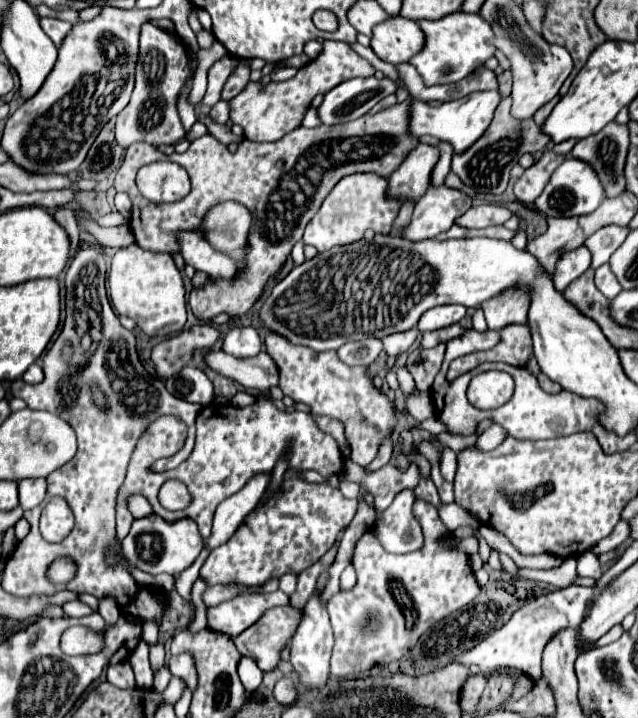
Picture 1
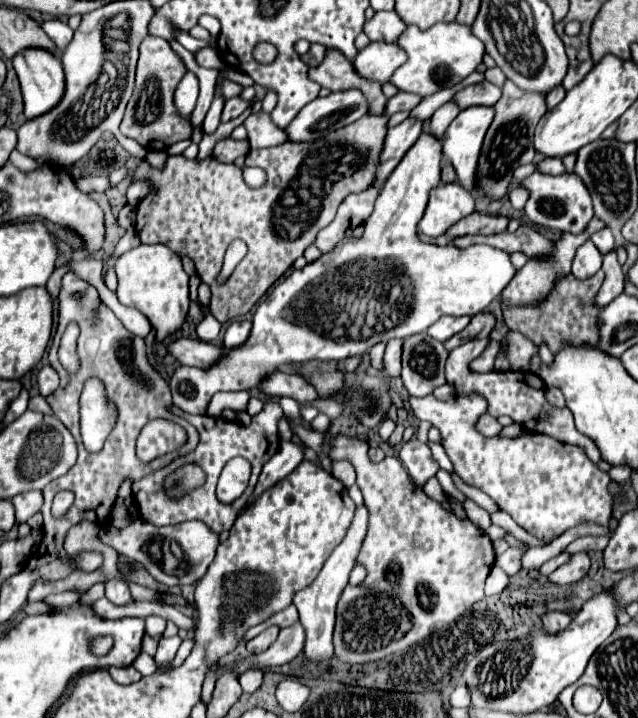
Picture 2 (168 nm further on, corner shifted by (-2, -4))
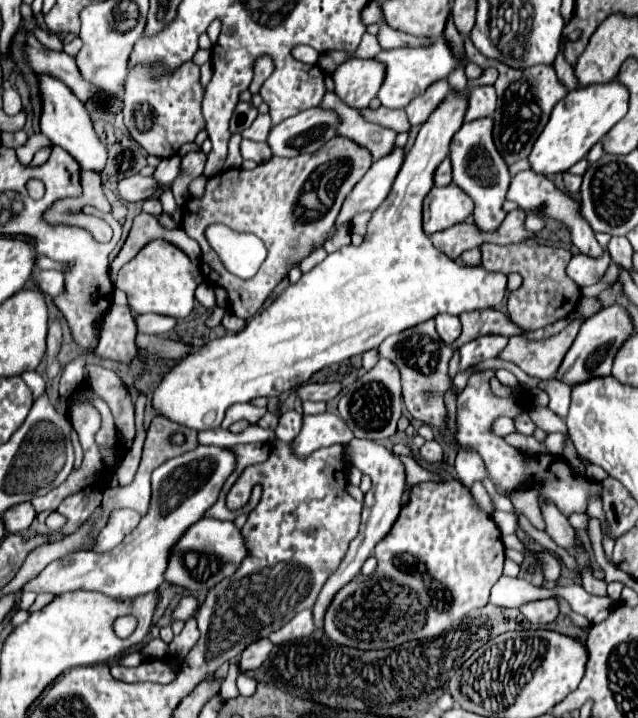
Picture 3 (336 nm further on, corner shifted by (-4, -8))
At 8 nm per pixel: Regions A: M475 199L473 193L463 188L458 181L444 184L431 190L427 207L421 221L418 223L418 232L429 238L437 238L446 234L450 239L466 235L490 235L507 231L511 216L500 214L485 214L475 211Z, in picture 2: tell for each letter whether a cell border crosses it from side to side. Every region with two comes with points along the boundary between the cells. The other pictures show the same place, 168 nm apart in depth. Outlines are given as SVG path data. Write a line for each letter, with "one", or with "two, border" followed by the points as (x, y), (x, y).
A: two, border (474, 211), (459, 219), (446, 233)

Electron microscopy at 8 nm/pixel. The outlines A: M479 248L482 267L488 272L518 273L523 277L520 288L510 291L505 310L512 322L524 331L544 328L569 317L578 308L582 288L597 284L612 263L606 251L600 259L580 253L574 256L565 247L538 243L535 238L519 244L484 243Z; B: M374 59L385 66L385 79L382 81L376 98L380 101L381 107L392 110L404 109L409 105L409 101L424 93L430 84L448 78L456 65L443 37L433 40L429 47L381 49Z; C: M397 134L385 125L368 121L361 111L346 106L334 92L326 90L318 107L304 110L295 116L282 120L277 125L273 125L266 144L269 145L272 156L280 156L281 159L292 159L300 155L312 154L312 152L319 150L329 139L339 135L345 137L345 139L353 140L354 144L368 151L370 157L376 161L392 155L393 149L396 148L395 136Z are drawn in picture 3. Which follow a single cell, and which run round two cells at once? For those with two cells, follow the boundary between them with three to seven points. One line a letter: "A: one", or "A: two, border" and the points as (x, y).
A: two, border (572, 255), (566, 265), (565, 273), (581, 288)
B: one
C: two, border (317, 107), (330, 110), (336, 116), (337, 124), (335, 131), (337, 134)

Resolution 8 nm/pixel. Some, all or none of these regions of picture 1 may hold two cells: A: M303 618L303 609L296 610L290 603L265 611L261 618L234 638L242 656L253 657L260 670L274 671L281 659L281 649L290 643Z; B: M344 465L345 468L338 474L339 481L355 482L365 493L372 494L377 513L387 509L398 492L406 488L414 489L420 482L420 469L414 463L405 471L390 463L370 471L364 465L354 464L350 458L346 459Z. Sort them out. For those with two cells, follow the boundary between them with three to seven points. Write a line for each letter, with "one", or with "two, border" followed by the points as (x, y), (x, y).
A: one
B: one

